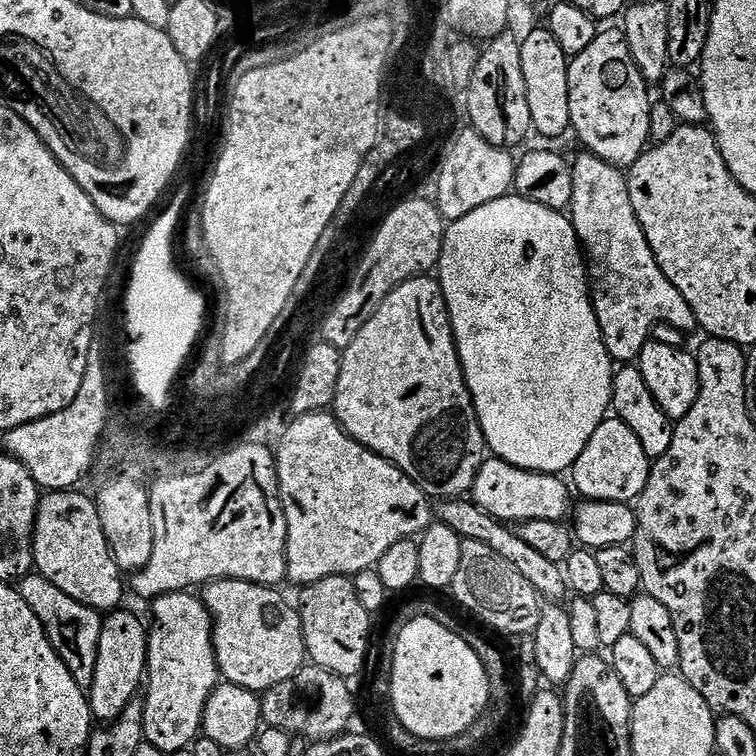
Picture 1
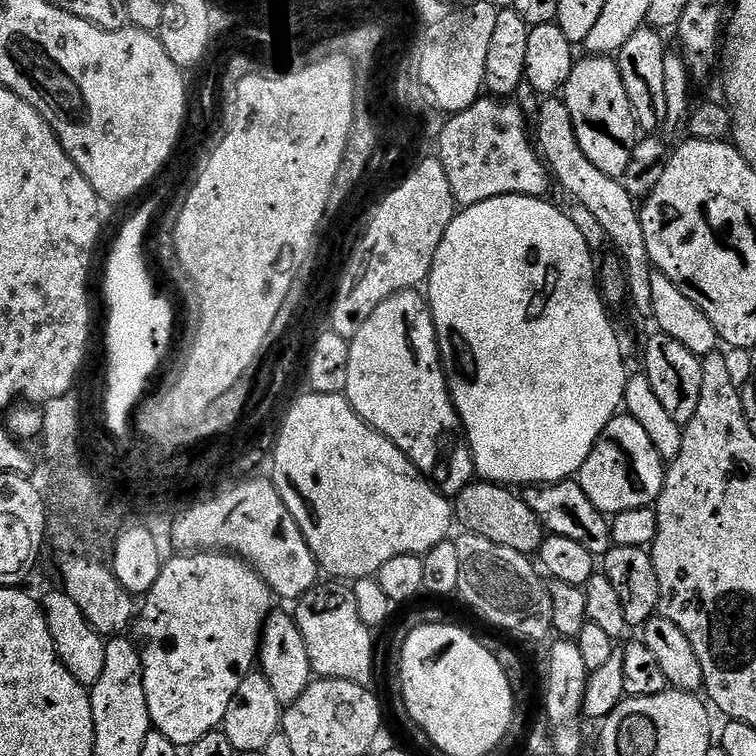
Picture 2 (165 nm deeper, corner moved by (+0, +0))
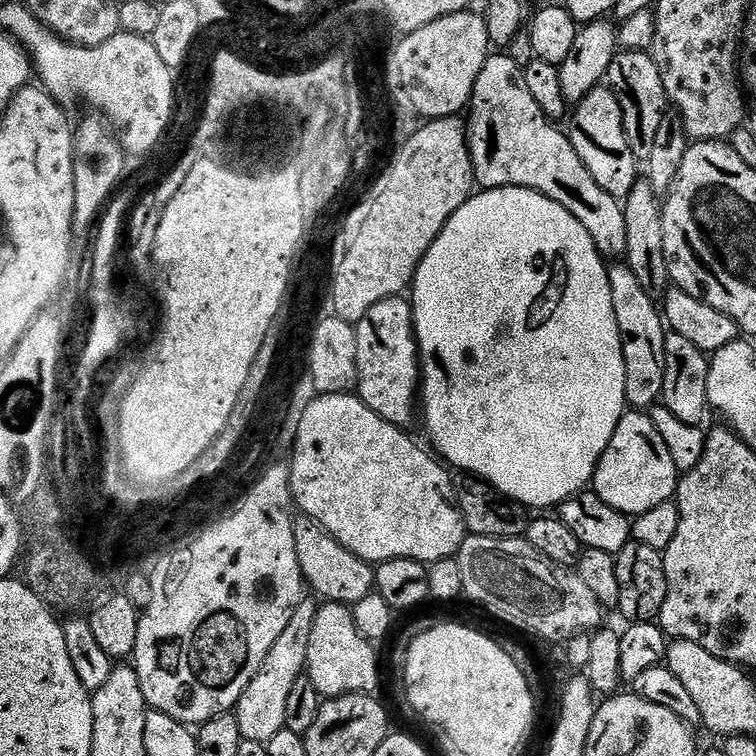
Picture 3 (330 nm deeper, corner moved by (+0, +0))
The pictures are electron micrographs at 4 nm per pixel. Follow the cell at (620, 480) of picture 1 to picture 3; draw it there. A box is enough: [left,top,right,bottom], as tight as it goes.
[591,410,678,518]

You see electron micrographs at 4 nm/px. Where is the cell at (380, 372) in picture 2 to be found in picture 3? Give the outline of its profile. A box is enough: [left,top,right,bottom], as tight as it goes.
[354,296,420,426]

